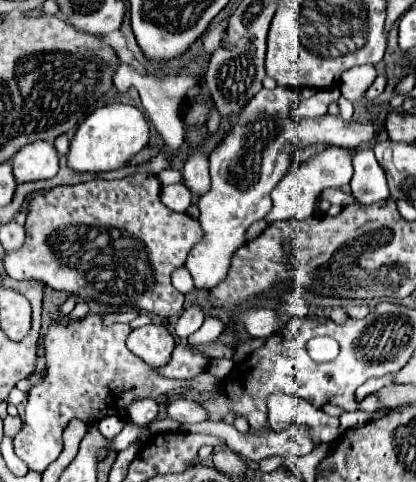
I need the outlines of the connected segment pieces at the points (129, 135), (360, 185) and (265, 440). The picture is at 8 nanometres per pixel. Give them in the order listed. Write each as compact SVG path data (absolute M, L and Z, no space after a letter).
M107 104L91 112L77 128L69 154L67 164L75 172L107 172L123 168L129 158L141 152L149 144L149 126L143 114L129 104Z
M369 148L355 152L353 168L355 174L351 180L351 194L357 202L369 206L389 198L385 172L381 170L379 162L375 160L375 154Z
M201 422L201 424L189 424L189 426L181 426L185 432L205 432L205 434L213 434L219 436L227 442L227 448L237 452L241 458L245 460L253 460L253 462L261 462L263 458L271 458L271 456L281 456L285 460L295 460L303 454L309 454L315 446L319 446L319 442L315 442L307 430L307 426L303 424L293 424L281 432L275 430L261 430L261 432L249 432L249 434L241 434L237 432L235 426L225 424L225 422Z

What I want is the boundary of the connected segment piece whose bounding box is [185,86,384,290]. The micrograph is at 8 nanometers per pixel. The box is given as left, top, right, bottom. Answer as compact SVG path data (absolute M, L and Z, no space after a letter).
M263 88L239 112L231 132L211 154L211 190L197 202L201 212L199 224L203 228L203 240L199 246L193 246L193 252L189 252L189 258L185 260L185 268L193 276L197 290L211 290L227 276L231 256L237 248L243 246L247 228L253 222L263 220L271 210L269 194L285 176L297 146L325 142L343 148L357 148L359 144L375 140L379 136L380 127L384 127L384 121L380 121L376 125L370 125L370 131L363 132L361 125L341 124L341 118L335 118L331 114L307 120L305 124L297 124L291 118L291 104L295 98L297 92L293 88Z

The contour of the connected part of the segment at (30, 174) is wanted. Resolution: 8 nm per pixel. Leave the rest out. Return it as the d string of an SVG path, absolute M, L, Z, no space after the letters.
M37 140L29 146L23 146L13 156L13 174L19 184L53 178L57 172L59 172L59 154L55 146L49 142Z

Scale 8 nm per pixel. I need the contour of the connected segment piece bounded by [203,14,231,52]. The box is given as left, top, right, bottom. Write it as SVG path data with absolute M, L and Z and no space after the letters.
M229 14L225 20L217 24L217 26L213 26L213 28L205 34L205 38L203 38L203 46L205 46L207 52L213 52L213 50L221 44L221 38L223 38L223 32L227 30L227 20L230 15L231 14Z

